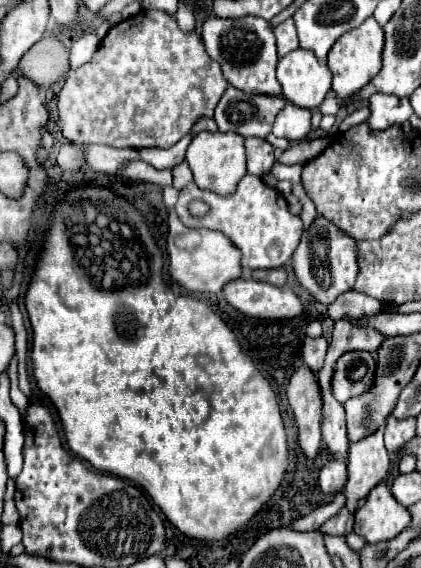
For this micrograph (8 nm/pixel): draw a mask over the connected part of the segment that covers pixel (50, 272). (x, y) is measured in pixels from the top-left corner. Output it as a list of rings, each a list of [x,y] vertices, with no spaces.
[[[83,184],[79,190],[69,190],[63,204],[57,204],[53,210],[53,226],[45,238],[45,252],[37,264],[35,276],[29,282],[25,306],[33,326],[33,378],[43,394],[47,394],[55,404],[69,448],[87,460],[95,470],[109,472],[131,485],[143,488],[161,508],[167,520],[179,532],[195,540],[221,540],[237,532],[273,498],[275,490],[283,484],[289,466],[287,432],[277,396],[251,358],[241,350],[233,330],[205,302],[191,296],[175,298],[163,278],[161,250],[145,226],[141,212],[137,212],[127,200],[97,184]]]

